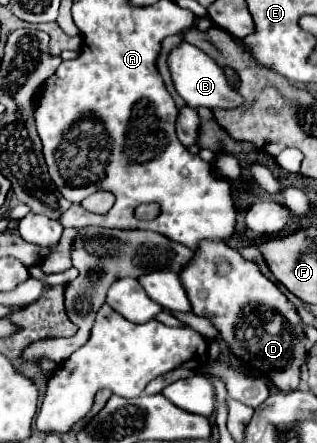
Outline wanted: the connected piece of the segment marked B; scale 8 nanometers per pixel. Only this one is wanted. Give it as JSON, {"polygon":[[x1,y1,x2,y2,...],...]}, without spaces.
{"polygon":[[183,43,169,55,169,69,171,77,175,81,177,93,185,99,185,103,193,109,197,107,209,107,209,109,237,109,245,103,245,99,239,95,237,87,229,81,223,67,217,65,215,59,205,55,201,49,197,49,191,43]]}

